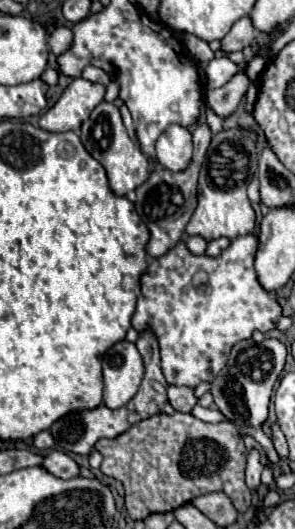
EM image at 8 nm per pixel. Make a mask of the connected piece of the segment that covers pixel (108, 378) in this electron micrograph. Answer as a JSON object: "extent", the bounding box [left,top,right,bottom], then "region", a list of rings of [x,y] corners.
{"extent":[103,341,143,409],"region":[[[119,341],[103,357],[103,401],[109,409],[123,407],[139,389],[143,359],[135,343]]]}

